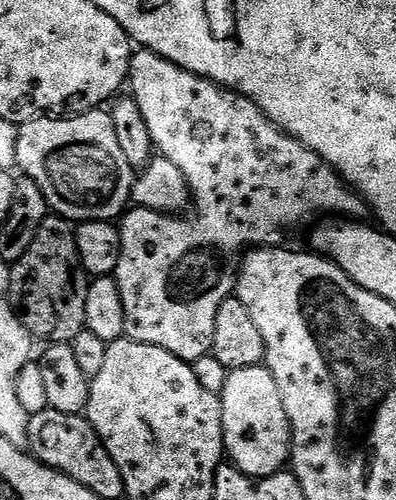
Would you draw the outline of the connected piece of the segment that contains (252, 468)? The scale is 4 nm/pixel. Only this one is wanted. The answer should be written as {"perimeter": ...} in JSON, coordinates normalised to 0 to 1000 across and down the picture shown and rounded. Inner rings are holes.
{"perimeter":[[[664,728],[581,738],[558,798],[563,892],[581,926],[646,956],[717,942],[735,918],[735,846],[684,742]]]}

